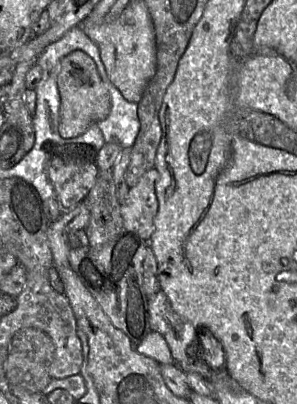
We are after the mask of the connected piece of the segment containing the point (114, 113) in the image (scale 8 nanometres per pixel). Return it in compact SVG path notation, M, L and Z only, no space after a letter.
M93 60L98 73L105 83L111 98L108 116L97 123L103 137L108 142L115 142L122 148L132 148L140 131L138 103L127 101L110 81L102 61Z

